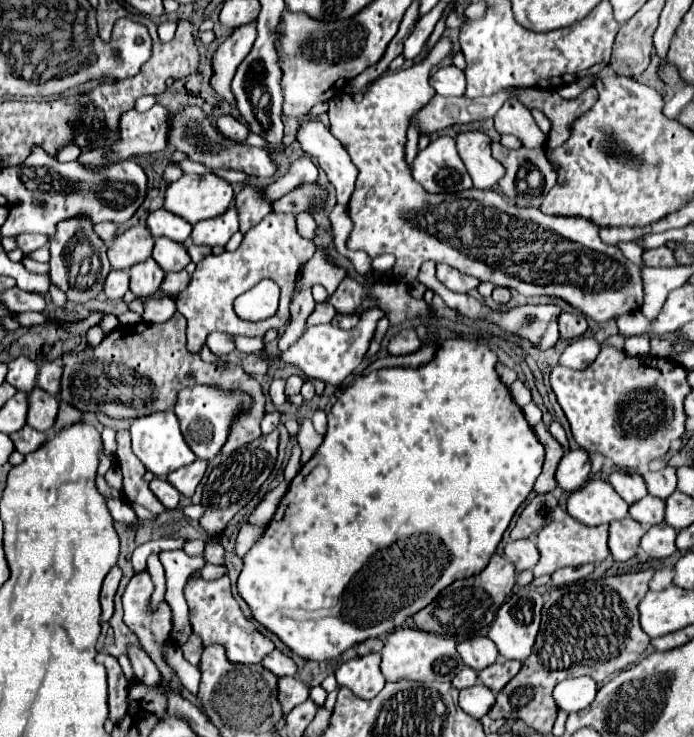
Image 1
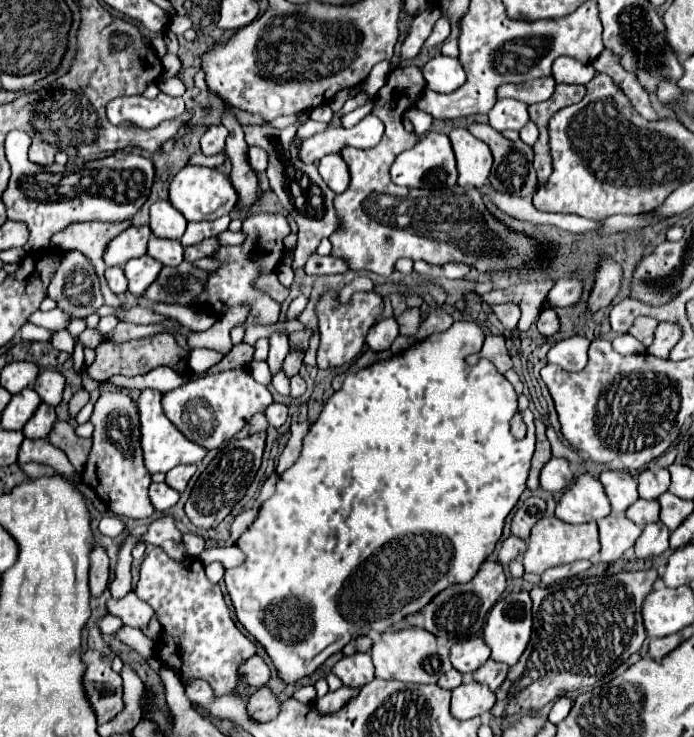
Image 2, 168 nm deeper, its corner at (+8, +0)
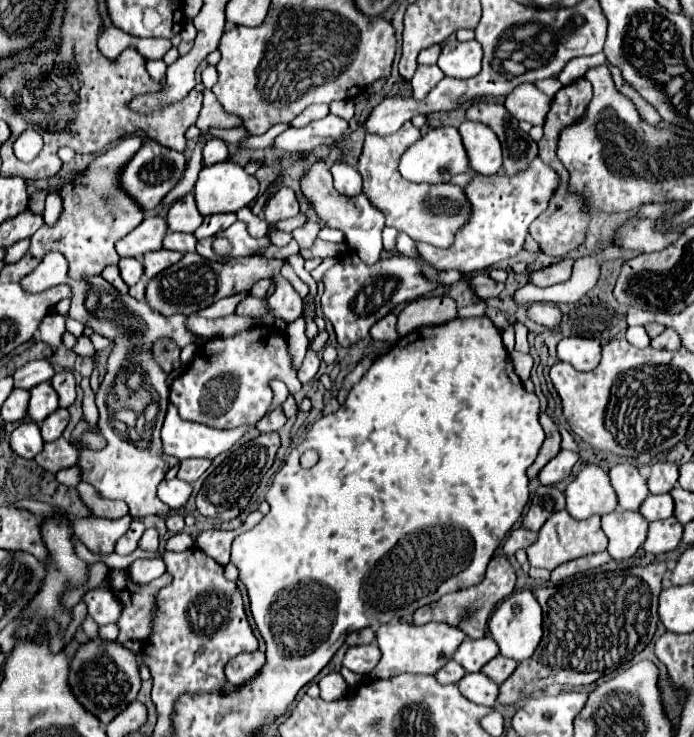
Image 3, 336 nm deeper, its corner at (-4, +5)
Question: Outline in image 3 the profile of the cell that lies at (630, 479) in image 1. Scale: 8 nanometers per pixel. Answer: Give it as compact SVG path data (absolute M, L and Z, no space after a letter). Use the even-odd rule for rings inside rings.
M616 464L608 474L618 494L618 506L622 510L638 510L648 496L646 480L640 476L638 468L634 464Z

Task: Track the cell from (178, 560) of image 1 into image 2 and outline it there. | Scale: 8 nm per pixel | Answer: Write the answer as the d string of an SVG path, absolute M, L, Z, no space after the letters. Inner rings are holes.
M232 545L232 547L226 547L226 549L210 549L208 553L202 551L200 559L202 559L204 565L208 565L212 561L220 561L226 567L230 567L230 565L236 567L236 565L244 563L244 553L236 545Z

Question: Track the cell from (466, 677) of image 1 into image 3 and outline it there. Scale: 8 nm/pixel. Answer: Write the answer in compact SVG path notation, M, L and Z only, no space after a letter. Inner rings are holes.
M452 660L452 662L448 662L440 672L436 672L436 680L438 680L440 684L458 684L464 674L466 674L464 668L462 668L458 662Z

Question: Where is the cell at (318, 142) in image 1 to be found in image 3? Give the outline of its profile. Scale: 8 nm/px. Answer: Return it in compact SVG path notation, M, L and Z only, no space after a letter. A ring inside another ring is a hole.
M334 162L330 172L334 176L334 186L340 194L356 196L362 192L362 176L354 166L346 162Z

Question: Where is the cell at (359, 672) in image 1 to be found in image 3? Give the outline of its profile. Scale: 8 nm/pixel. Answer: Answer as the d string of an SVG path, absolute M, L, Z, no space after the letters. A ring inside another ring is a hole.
M366 644L366 646L348 648L342 664L356 674L370 674L378 662L380 662L378 644Z

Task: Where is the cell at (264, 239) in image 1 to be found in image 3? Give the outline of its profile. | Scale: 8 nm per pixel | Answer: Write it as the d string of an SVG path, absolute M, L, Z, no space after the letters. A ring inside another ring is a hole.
M286 186L278 188L278 192L274 192L264 206L264 216L266 216L266 222L270 222L270 224L288 220L288 218L296 216L298 212L300 212L298 198L296 198L294 190L290 190Z

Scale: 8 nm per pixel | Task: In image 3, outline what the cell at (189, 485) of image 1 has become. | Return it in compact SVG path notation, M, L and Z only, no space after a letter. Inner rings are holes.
M190 458L190 460L182 460L180 462L180 470L178 470L178 478L184 482L196 482L206 468L210 466L210 460L202 460L202 458Z

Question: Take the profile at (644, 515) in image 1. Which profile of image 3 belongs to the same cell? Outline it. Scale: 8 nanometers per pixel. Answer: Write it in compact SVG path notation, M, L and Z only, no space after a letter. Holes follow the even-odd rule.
M650 494L642 506L640 506L640 514L648 520L648 522L654 522L654 520L664 520L664 518L670 518L672 516L672 510L674 510L674 500L670 494Z

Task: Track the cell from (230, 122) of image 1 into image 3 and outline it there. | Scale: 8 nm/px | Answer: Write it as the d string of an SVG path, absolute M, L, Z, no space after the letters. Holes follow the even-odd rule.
M210 138L204 146L204 164L216 164L216 162L224 162L228 158L228 146L222 138Z

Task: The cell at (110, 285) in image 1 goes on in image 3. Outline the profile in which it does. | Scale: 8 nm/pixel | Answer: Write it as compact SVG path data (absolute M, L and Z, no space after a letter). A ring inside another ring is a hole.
M122 258L120 260L120 274L128 286L134 286L142 276L142 262L136 258Z

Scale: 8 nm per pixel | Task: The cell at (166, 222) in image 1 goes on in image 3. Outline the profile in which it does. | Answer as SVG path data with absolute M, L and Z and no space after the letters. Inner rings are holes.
M192 192L170 204L166 222L168 228L174 232L194 232L202 224L202 216L194 204Z

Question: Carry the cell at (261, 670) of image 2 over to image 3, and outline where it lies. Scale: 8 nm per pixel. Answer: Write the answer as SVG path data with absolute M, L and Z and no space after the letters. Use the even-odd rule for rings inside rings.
M256 650L250 654L238 654L236 658L232 658L232 662L228 662L228 668L226 668L228 684L238 688L252 682L260 674L264 664L266 664L266 656L262 650Z

